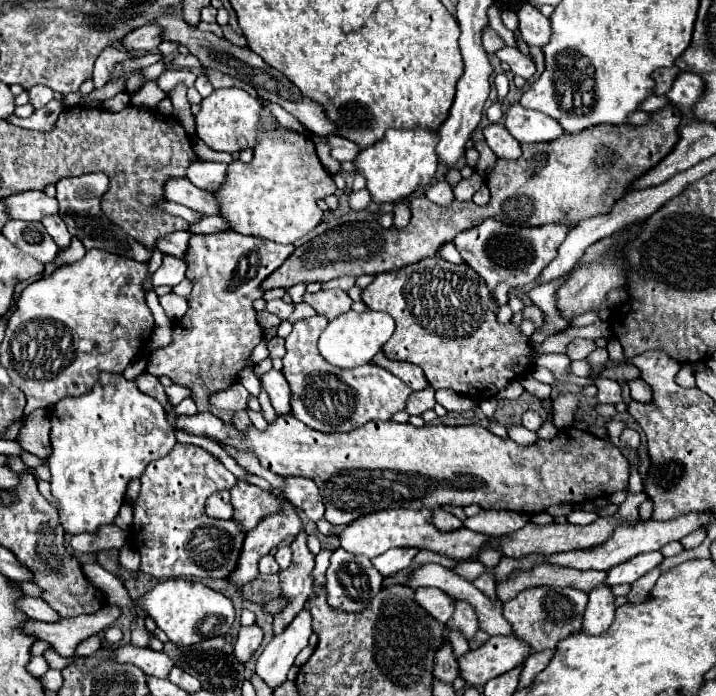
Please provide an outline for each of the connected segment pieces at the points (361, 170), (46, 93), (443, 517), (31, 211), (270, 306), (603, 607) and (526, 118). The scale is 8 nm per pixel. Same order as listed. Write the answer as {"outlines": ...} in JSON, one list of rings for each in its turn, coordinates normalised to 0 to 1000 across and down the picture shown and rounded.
{"outlines":[[[[589,184],[581,187],[539,187],[539,195],[522,210],[506,216],[494,230],[497,250],[511,256],[511,273],[525,293],[550,293],[556,287],[575,284],[592,267],[601,267],[606,247],[612,241],[609,213],[612,193]]],[[[45,124],[39,132],[42,132],[42,149],[50,158],[59,155],[59,152],[64,152],[75,141],[75,132],[67,124]]],[[[612,730],[612,733],[603,733],[603,750],[612,761],[617,764],[626,764],[626,761],[637,761],[645,756],[645,747],[640,747],[634,739],[623,736],[620,730]]],[[[42,273],[8,284],[11,307],[22,316],[59,316],[61,310],[81,307],[81,287],[67,284],[56,273]]],[[[381,430],[373,432],[370,445],[377,450],[385,451],[391,460],[402,458],[402,454],[411,447],[412,438],[409,435],[398,435],[394,430]]],[[[838,842],[835,848],[827,848],[816,879],[816,894],[813,894],[813,908],[827,911],[827,914],[841,914],[858,894],[858,856],[855,848],[846,842]]],[[[718,149],[709,158],[707,184],[726,207],[771,204],[788,193],[788,187],[779,181],[779,175],[774,175],[774,170],[749,158],[729,155],[726,149]]]]}

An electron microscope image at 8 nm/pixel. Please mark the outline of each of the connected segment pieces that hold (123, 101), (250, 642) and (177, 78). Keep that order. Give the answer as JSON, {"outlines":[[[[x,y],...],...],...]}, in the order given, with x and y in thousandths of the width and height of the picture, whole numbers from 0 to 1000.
{"outlines":[[[[172,131],[144,147],[144,155],[156,161],[166,161],[182,149],[182,136]]],[[[360,897],[338,899],[335,911],[332,911],[332,922],[327,928],[327,943],[335,951],[346,951],[349,943],[363,931],[366,920],[369,920],[369,905]]],[[[254,98],[254,101],[232,101],[229,106],[223,106],[223,109],[218,112],[218,121],[221,121],[232,135],[237,135],[249,121],[257,121],[260,126],[271,124],[271,115],[274,115],[274,106]]]]}

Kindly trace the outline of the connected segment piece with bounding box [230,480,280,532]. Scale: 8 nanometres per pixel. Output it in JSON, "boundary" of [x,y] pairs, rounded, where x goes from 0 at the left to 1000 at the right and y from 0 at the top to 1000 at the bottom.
{"boundary":[[[332,690],[321,701],[321,713],[324,713],[324,727],[327,727],[327,747],[335,750],[344,764],[352,761],[360,753],[360,747],[369,744],[372,739],[391,733],[385,713],[341,690]]]}

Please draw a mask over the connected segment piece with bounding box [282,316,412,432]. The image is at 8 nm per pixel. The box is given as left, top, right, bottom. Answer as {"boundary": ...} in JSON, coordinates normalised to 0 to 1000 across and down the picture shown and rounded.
{"boundary":[[[450,454],[416,460],[411,474],[399,483],[394,537],[408,557],[408,595],[447,621],[489,621],[517,603],[545,603],[547,595],[564,589],[564,578],[575,560],[542,532],[522,523],[500,526],[500,532],[472,532],[472,526],[461,526],[461,520],[444,509],[441,494],[455,466],[458,460]]]}

